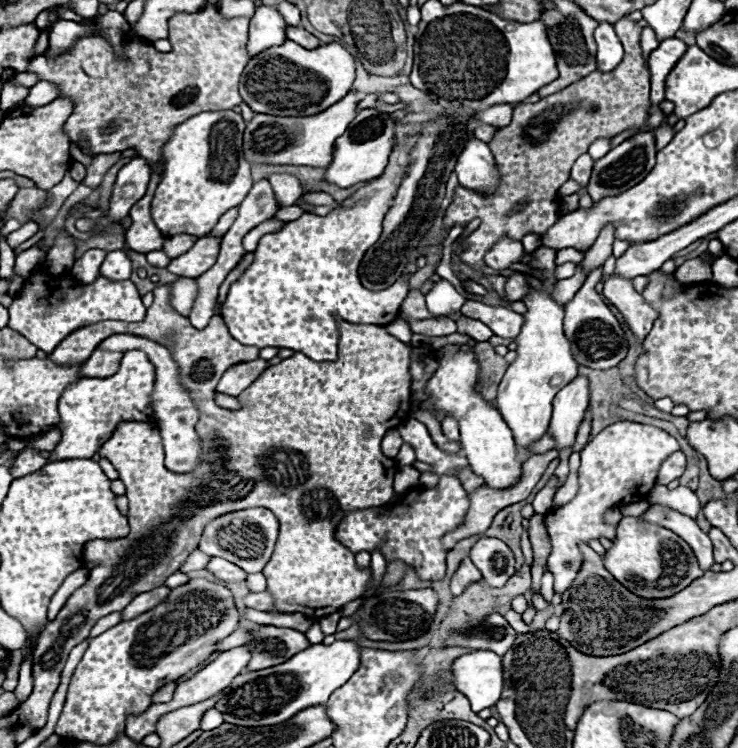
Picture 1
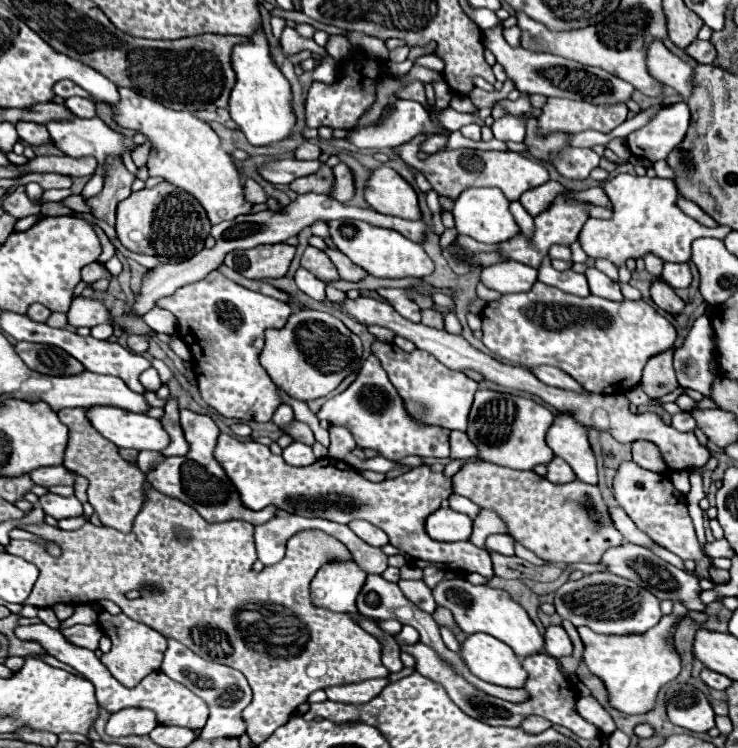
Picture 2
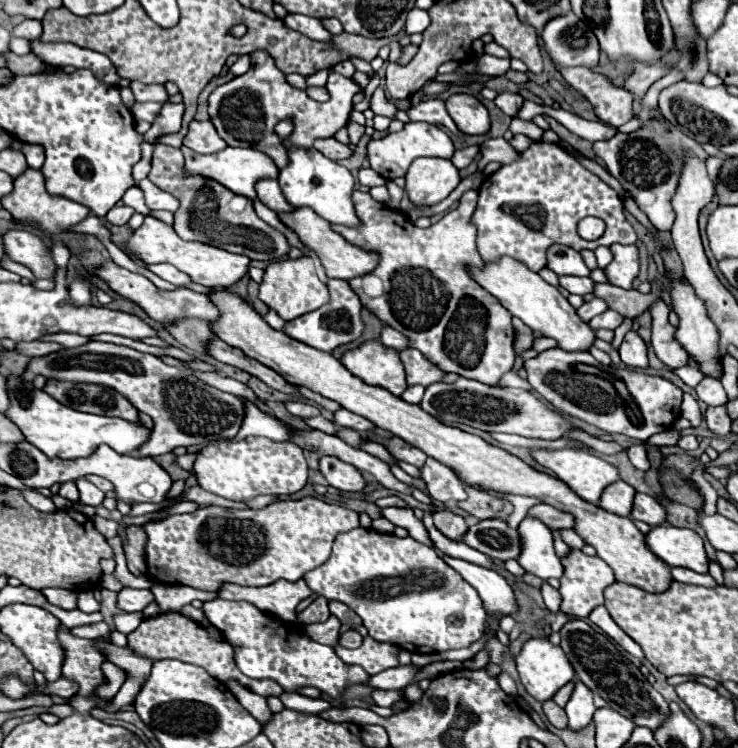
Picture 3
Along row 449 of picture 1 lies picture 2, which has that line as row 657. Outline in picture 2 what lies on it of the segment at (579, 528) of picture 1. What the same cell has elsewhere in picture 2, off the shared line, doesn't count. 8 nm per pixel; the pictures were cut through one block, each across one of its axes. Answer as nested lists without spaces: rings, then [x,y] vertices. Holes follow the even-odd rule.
[[[674,602],[672,614],[662,616],[658,626],[644,634],[630,634],[630,636],[606,636],[596,634],[588,626],[580,626],[580,638],[586,646],[584,662],[588,664],[590,672],[604,680],[610,696],[610,704],[626,714],[642,714],[654,708],[654,700],[658,690],[674,680],[680,674],[680,656],[670,646],[670,630],[684,616],[688,608],[682,602]]]

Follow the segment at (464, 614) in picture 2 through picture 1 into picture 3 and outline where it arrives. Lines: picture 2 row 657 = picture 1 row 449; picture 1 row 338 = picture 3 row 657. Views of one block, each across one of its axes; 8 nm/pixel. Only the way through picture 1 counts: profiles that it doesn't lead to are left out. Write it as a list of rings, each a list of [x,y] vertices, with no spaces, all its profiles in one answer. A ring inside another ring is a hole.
[[[530,638],[524,642],[520,654],[516,656],[516,666],[520,674],[520,682],[536,700],[546,702],[558,692],[564,684],[574,680],[574,668],[560,646],[554,646],[548,638]]]

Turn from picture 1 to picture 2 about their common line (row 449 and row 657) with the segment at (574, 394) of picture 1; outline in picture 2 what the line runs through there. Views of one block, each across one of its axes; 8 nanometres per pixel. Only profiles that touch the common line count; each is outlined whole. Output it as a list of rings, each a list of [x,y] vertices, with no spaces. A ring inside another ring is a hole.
[[[548,626],[546,634],[544,634],[544,642],[546,642],[544,648],[550,656],[554,656],[554,658],[572,656],[572,642],[562,626]]]

